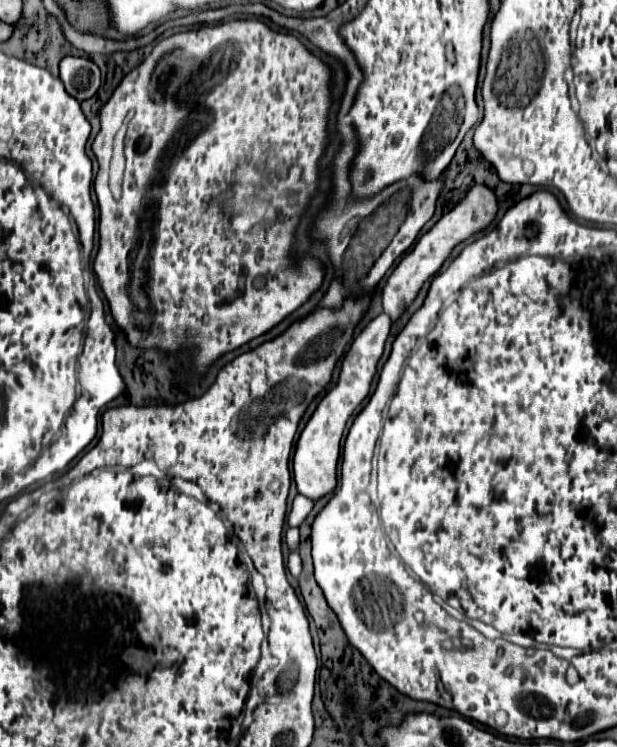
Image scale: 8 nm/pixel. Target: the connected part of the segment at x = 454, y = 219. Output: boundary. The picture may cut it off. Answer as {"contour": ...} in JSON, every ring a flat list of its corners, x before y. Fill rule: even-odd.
{"contour":[[475,184,459,200,459,204,455,204,447,214,443,214,443,218,429,232,425,232,419,238,419,242,415,244,415,248,397,264,397,268,389,276,389,280,383,288,383,294,381,294,383,296,383,312,387,312,393,320,397,320,405,312,405,308,415,300,423,282,439,272,443,262,453,252,453,248,461,242,465,242,467,238,471,238,473,234,485,230,493,222,495,214,497,214,497,198,495,198,493,190,489,190,483,184]]}

